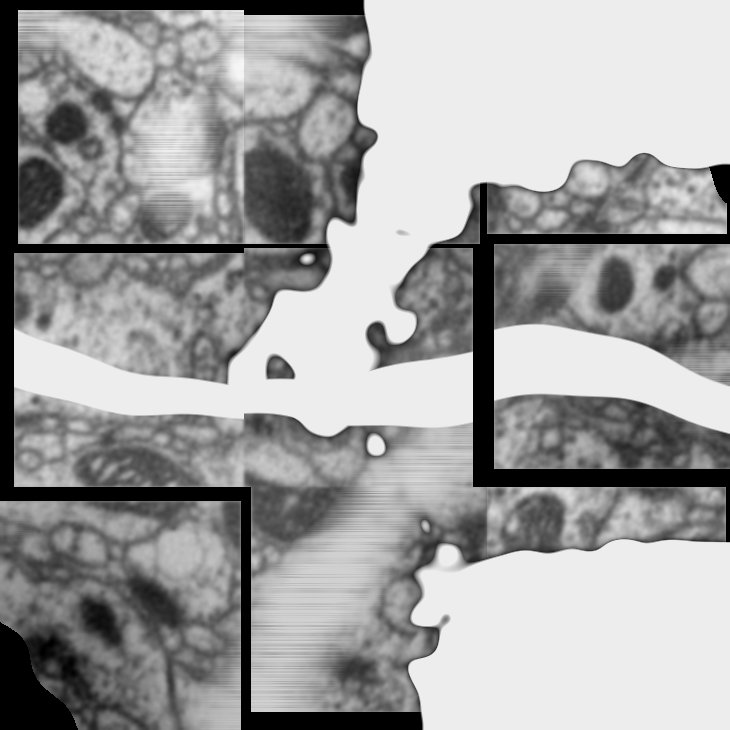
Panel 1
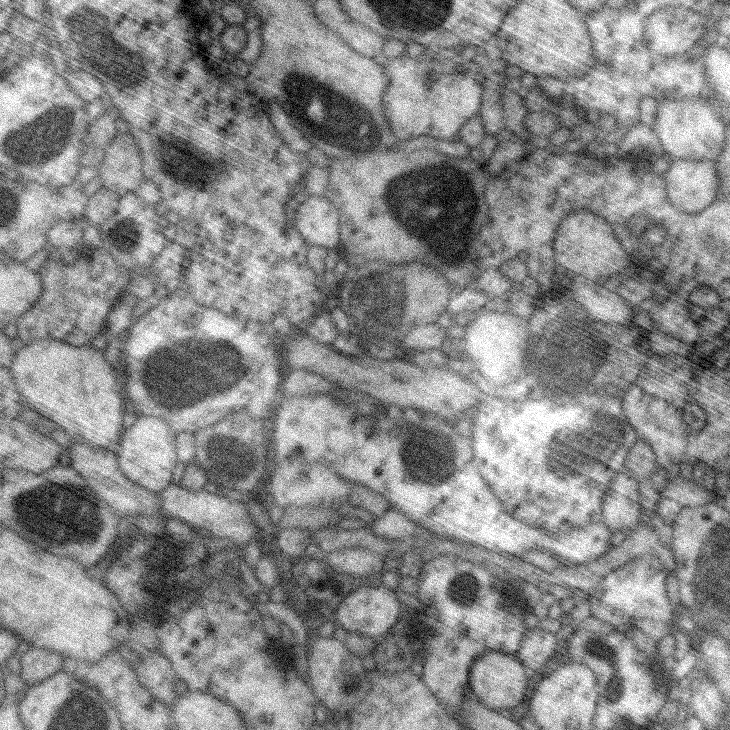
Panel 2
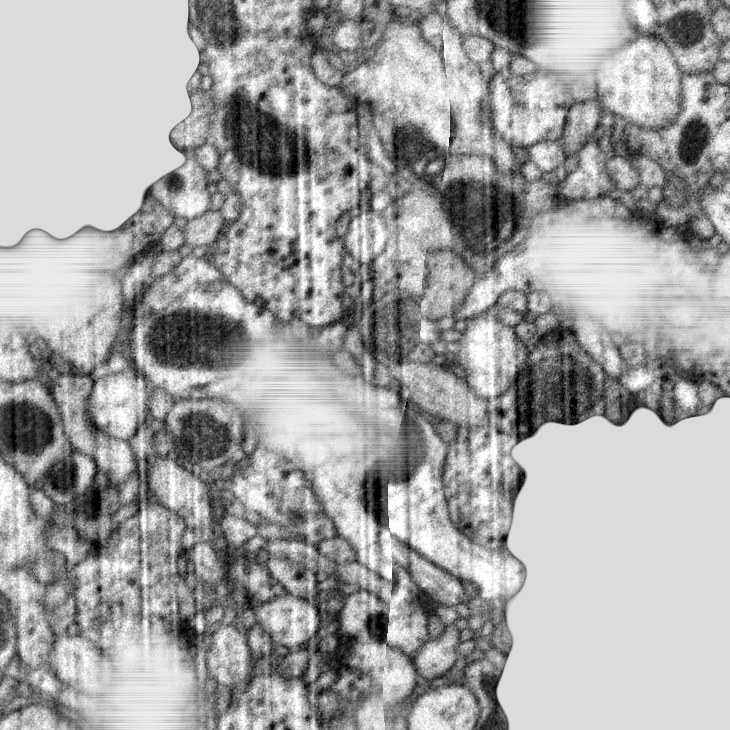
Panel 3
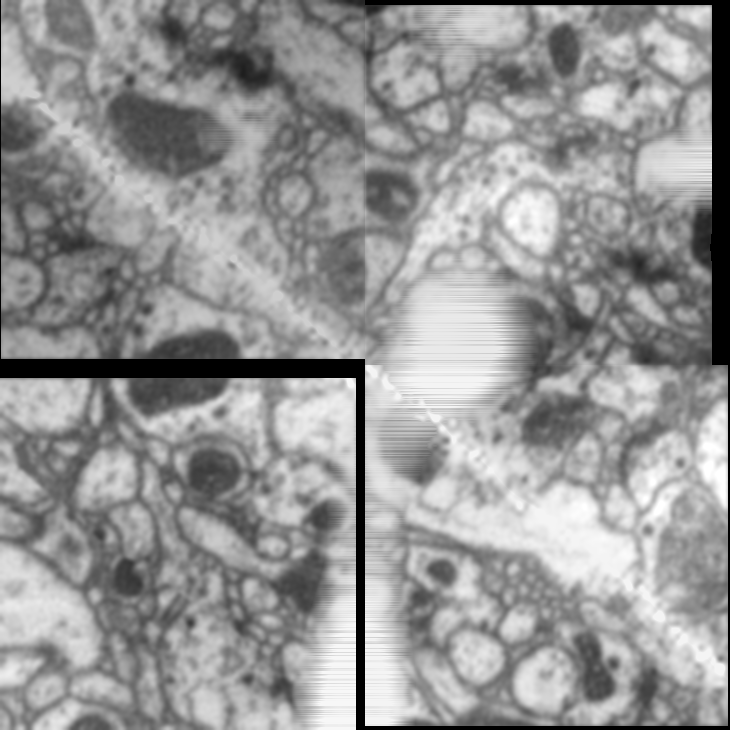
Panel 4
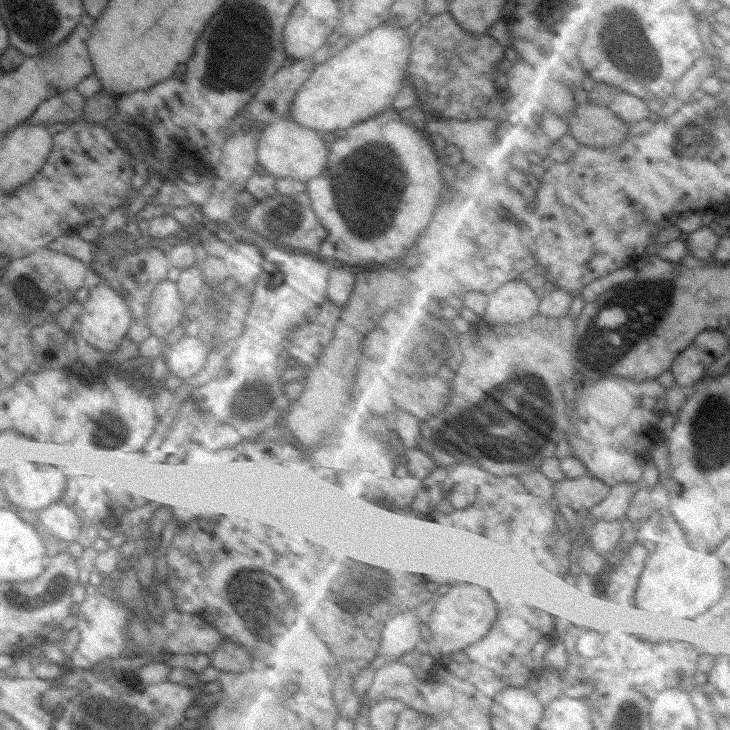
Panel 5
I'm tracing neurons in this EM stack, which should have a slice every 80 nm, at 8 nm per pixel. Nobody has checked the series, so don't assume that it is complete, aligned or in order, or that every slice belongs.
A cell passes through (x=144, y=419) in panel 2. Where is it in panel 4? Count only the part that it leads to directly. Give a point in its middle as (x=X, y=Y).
(x=112, y=476)

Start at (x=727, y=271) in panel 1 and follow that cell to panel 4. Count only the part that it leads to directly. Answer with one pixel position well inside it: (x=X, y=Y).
(x=478, y=658)

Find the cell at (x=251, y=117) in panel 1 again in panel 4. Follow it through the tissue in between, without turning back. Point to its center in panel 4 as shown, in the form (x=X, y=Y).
(x=47, y=392)

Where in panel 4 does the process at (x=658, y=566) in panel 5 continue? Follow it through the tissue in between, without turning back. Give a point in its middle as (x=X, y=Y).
(x=490, y=11)

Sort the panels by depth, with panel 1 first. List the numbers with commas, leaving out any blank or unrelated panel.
1, 5, 2, 3, 4

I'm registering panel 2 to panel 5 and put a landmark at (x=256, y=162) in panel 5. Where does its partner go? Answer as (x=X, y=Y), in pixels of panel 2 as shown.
(x=172, y=483)

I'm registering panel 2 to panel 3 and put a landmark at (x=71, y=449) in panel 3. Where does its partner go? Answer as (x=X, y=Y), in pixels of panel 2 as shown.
(x=109, y=518)

